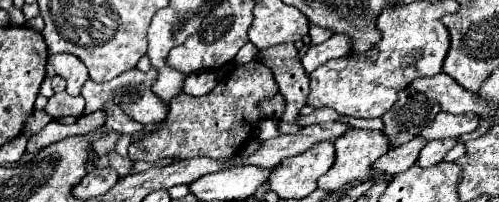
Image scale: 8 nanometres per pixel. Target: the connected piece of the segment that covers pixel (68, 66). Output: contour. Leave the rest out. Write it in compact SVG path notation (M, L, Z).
M70 53L50 55L50 65L54 67L54 71L58 75L62 75L66 79L66 93L68 95L80 95L82 85L88 79L86 65L82 65L82 61Z

